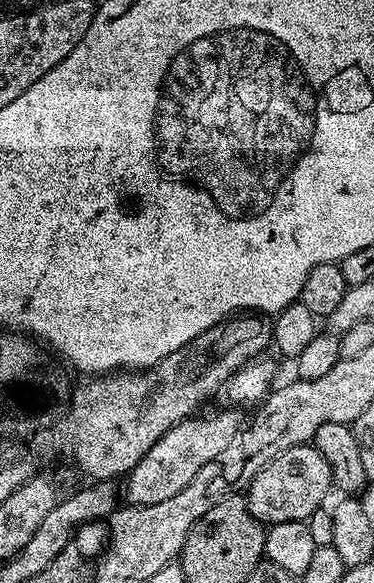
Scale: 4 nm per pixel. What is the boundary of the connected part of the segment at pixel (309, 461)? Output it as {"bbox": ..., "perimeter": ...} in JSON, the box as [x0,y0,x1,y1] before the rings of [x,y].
{"bbox":[245,444,333,526],"perimeter":[[[304,444],[269,460],[245,487],[245,497],[249,512],[259,523],[276,526],[282,522],[306,522],[326,503],[323,501],[330,490],[333,490],[331,469],[325,456],[314,445]]]}

